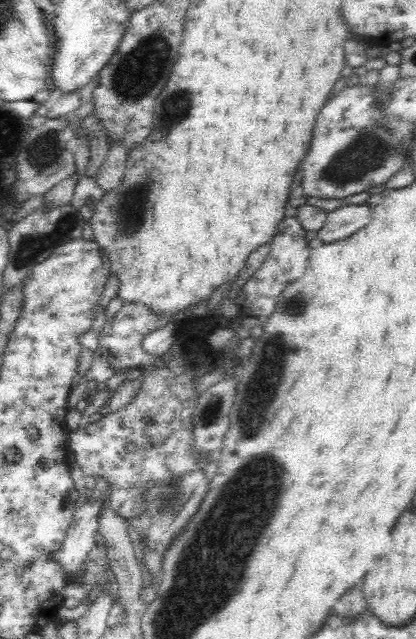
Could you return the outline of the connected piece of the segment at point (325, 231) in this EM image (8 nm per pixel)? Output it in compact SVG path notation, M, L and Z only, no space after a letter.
M365 203L336 208L327 213L321 229L316 231L316 239L331 244L348 238L369 221L371 210Z

